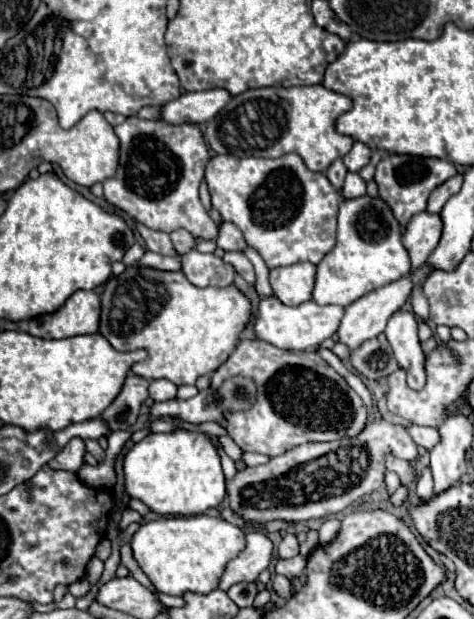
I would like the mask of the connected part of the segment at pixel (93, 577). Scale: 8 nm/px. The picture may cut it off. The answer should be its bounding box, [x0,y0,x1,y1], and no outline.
[85,557,103,585]

